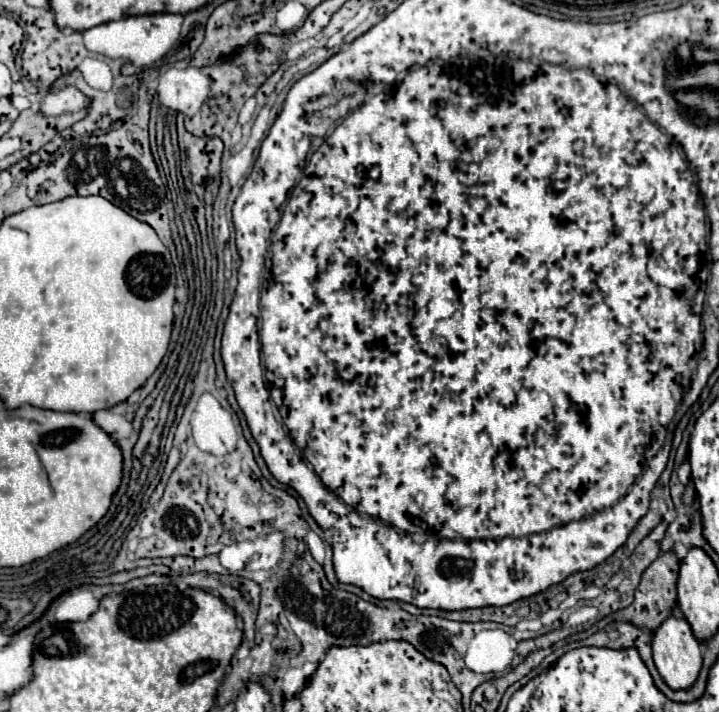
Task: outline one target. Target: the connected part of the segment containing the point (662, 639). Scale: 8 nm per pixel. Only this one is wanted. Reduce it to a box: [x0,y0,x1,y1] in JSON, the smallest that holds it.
[652,615,702,689]

